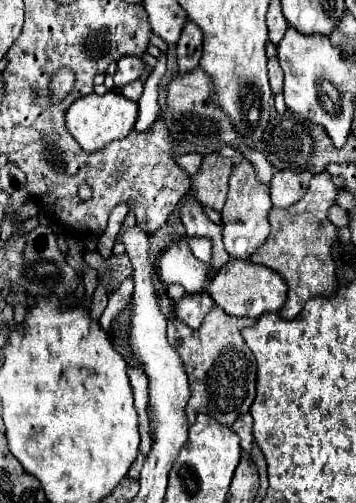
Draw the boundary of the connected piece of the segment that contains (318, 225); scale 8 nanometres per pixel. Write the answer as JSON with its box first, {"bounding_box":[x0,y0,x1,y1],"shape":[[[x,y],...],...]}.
{"bounding_box":[252,172,338,320],"shape":[[[322,172],[310,180],[310,188],[298,204],[284,210],[272,208],[268,214],[272,232],[266,238],[266,242],[260,246],[260,250],[252,256],[252,262],[276,270],[286,280],[288,300],[278,312],[282,318],[294,320],[310,298],[316,298],[316,296],[328,298],[338,288],[336,266],[330,256],[330,250],[334,242],[338,240],[338,230],[328,220],[328,210],[332,208],[332,204],[336,204],[336,194],[338,190],[332,182],[332,176]]]}

